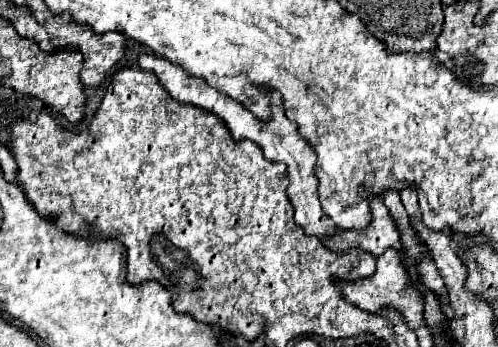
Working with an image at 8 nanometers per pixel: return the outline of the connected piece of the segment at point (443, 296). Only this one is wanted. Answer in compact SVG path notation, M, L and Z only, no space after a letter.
M430 255L416 259L416 271L418 271L418 277L420 277L422 285L428 287L428 289L432 289L432 291L438 295L446 319L452 319L454 311L452 311L452 305L448 305L448 291L446 291L446 287L444 287L444 283L442 283L440 273L436 271L436 265L432 263Z

